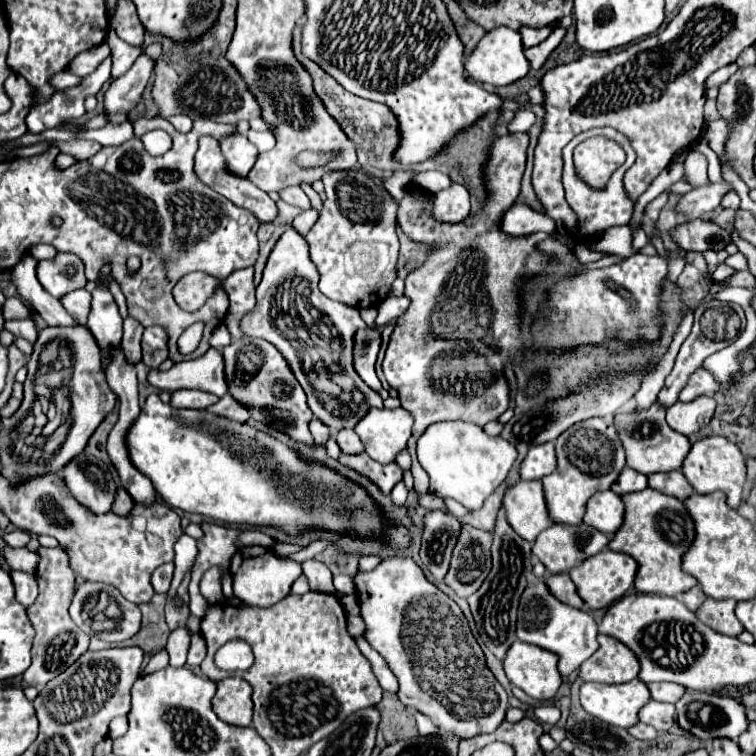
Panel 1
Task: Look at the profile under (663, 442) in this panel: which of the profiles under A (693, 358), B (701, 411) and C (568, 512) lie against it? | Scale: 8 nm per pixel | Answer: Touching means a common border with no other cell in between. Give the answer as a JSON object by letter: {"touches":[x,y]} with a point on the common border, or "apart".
{"A":{"touches":[661,403]},"B":{"touches":[672,427]},"C":{"touches":[619,440]}}

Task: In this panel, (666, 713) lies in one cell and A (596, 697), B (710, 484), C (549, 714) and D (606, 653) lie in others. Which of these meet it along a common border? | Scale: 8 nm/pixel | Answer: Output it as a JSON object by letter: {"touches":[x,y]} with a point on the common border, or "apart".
{"A":{"touches":[642,707]},"B":"apart","C":"apart","D":"apart"}

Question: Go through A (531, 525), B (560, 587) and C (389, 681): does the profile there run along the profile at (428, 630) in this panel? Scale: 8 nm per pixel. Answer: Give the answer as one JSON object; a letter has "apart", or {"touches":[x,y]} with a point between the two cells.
{"A":"apart","B":"apart","C":{"touches":[386,662]}}

